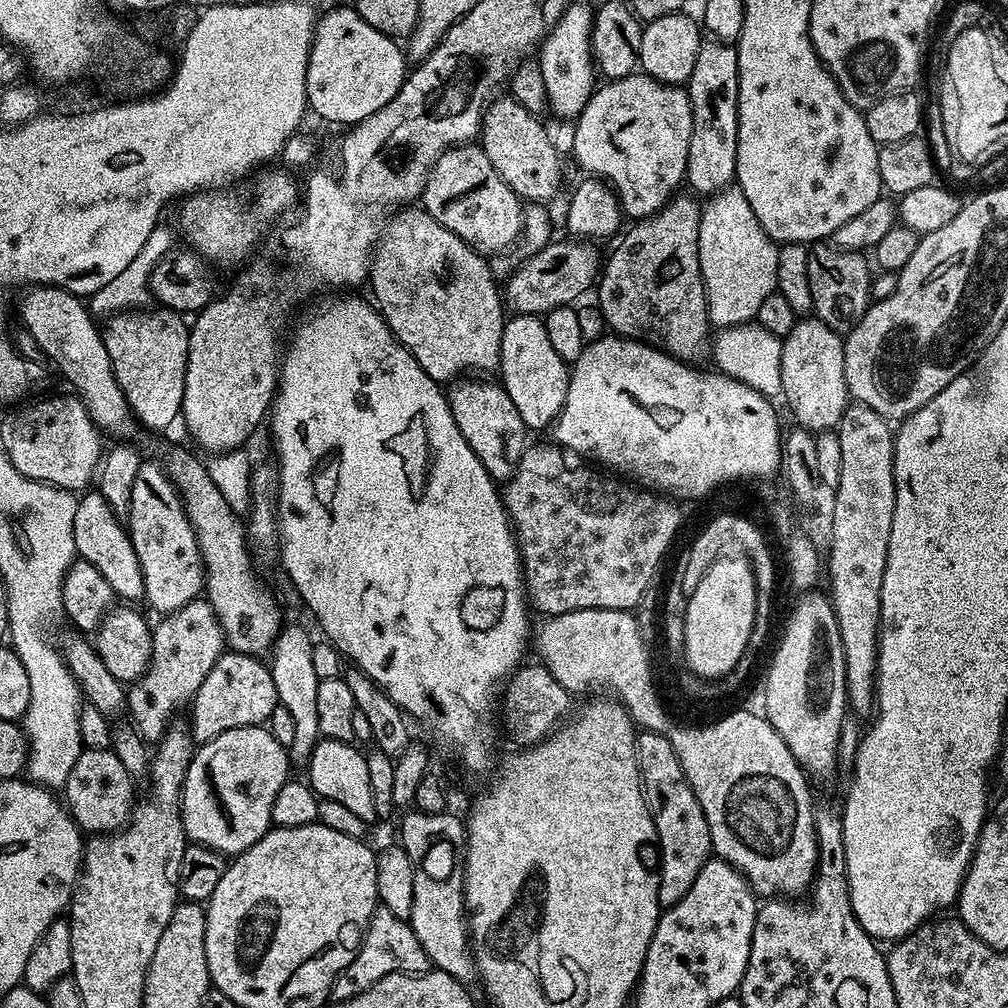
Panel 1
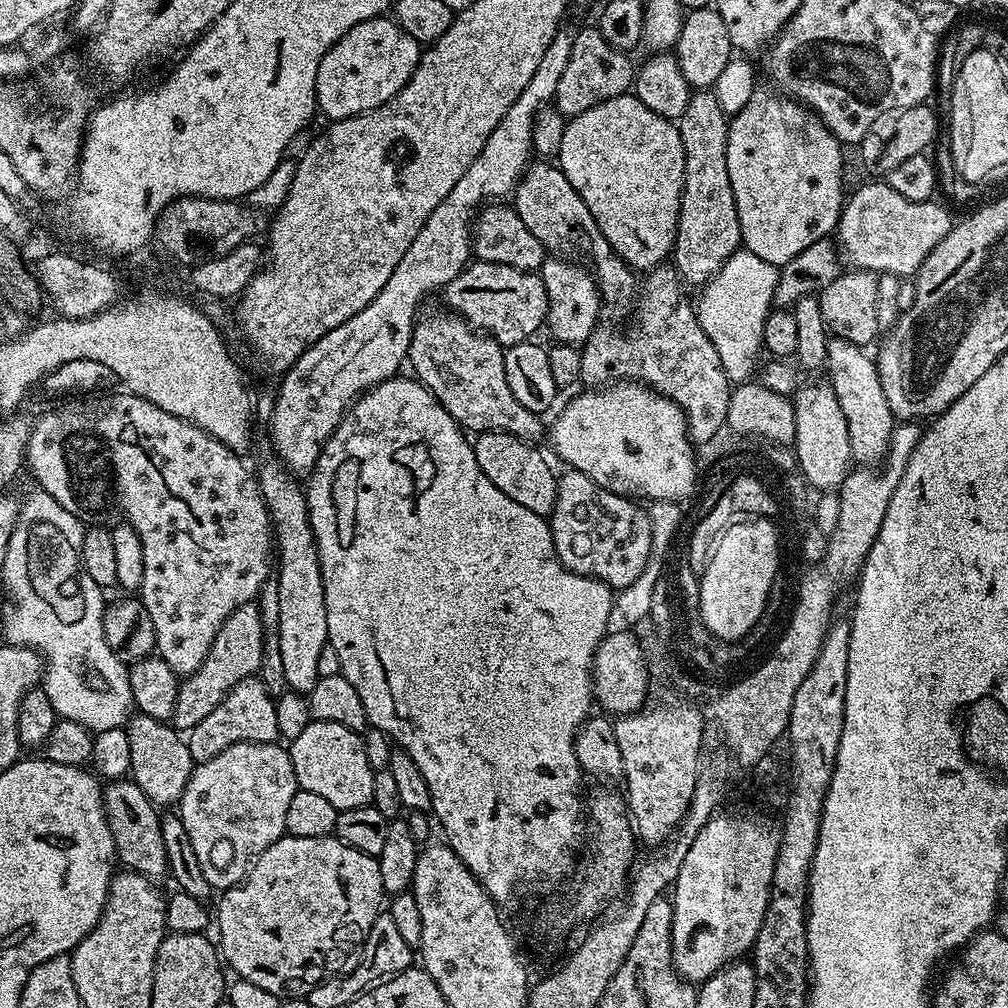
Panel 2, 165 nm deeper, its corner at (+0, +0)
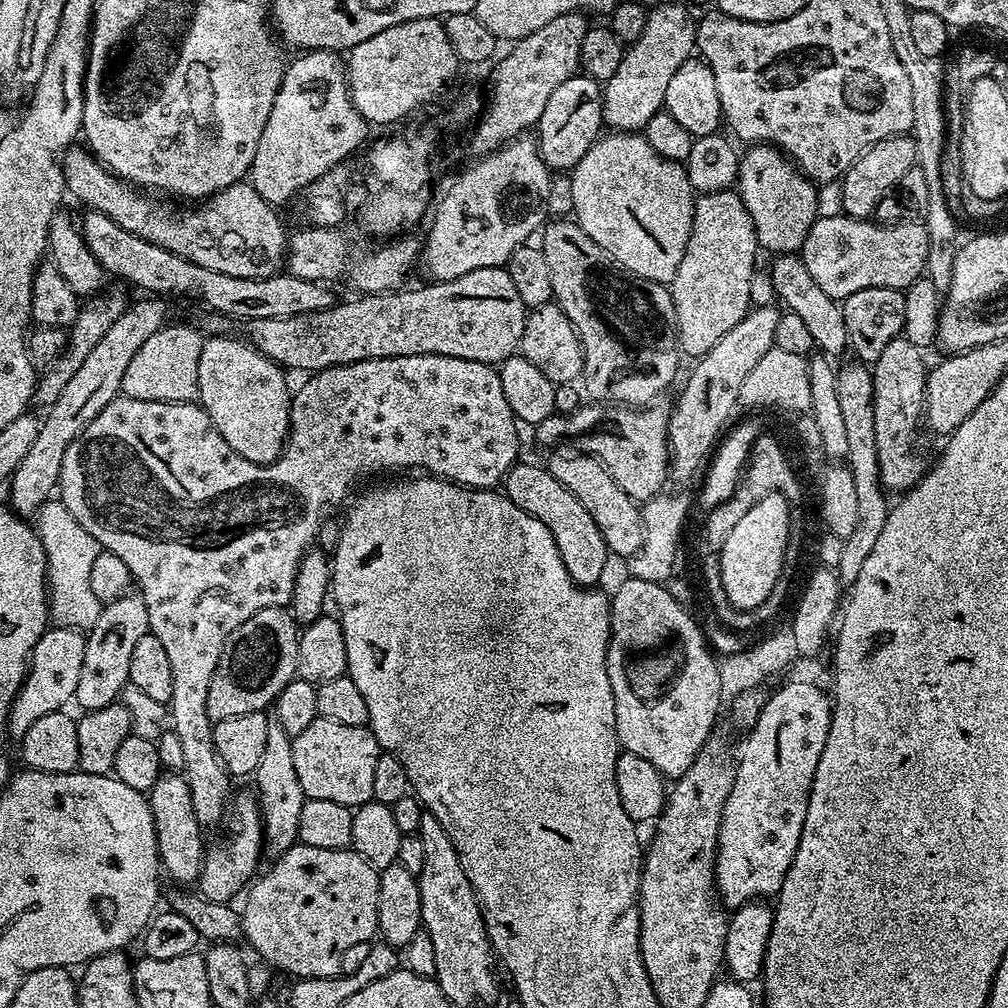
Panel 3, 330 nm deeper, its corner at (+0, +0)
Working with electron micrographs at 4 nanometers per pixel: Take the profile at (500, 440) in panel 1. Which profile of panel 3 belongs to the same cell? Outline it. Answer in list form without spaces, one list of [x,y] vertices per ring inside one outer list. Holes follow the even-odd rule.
[[[517,462],[513,464],[502,481],[502,491],[505,496],[514,502],[526,514],[538,518],[554,534],[554,542],[558,546],[558,554],[562,554],[562,562],[570,574],[570,578],[575,584],[581,586],[599,585],[600,575],[604,572],[604,567],[610,561],[610,553],[594,518],[590,518],[590,513],[586,511],[586,506],[548,473],[547,467],[536,464],[523,464]]]

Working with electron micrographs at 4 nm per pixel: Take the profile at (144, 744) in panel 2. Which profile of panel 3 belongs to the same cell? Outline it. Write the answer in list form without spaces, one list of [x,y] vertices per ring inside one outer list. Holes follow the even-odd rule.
[[[162,774],[146,795],[154,818],[160,863],[167,879],[169,876],[176,886],[195,885],[203,870],[206,851],[204,852],[204,840],[200,837],[202,829],[198,822],[198,814],[194,814],[187,779],[180,774]]]

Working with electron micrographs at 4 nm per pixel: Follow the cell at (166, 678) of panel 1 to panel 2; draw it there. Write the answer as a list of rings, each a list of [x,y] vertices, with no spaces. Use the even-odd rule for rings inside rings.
[[[255,603],[238,606],[222,622],[200,668],[179,681],[170,717],[172,727],[177,730],[193,728],[210,714],[210,710],[214,710],[214,706],[218,706],[235,684],[248,676],[256,676],[260,670],[263,645],[264,627],[259,607]]]

